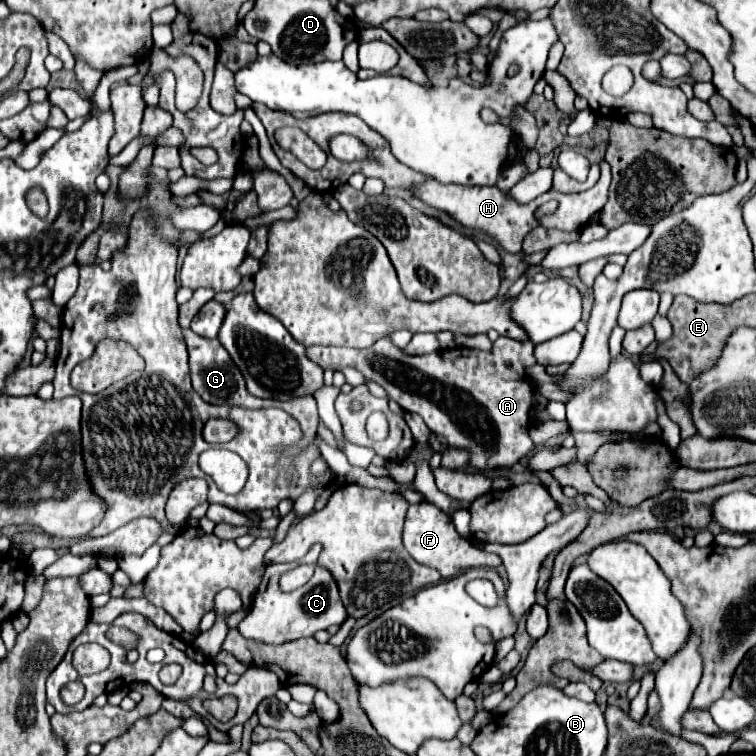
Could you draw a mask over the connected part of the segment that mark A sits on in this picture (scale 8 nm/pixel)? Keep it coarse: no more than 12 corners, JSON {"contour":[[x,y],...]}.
{"contour":[[500,336],[410,356],[306,346],[424,418],[474,470],[514,466],[528,436],[534,344]]}

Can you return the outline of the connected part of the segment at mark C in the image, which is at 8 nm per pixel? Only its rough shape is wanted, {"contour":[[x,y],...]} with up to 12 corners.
{"contour":[[268,564],[244,638],[280,646],[346,620],[328,570],[282,592]]}

